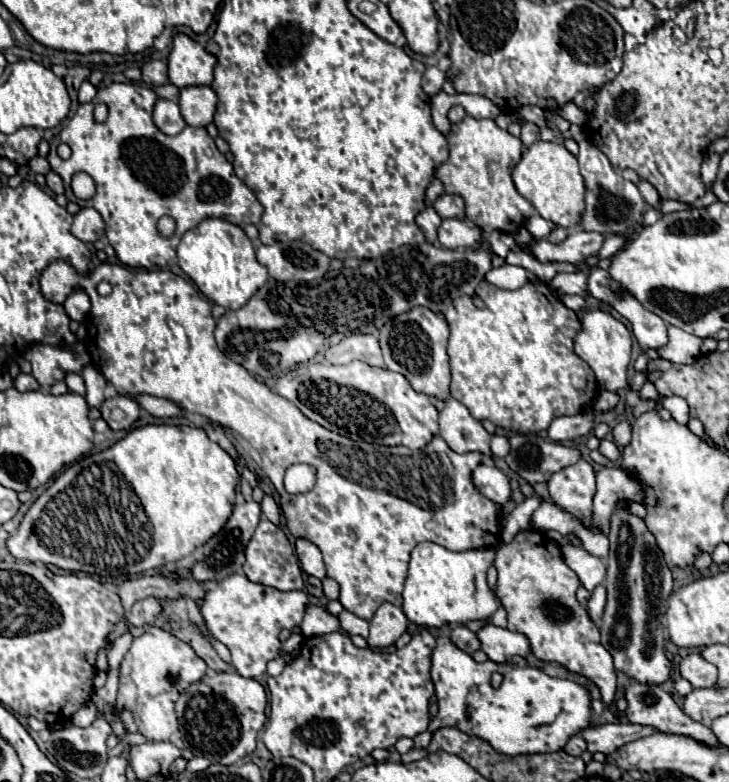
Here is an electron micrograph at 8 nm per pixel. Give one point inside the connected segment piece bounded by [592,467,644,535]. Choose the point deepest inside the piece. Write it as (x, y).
(613, 482)

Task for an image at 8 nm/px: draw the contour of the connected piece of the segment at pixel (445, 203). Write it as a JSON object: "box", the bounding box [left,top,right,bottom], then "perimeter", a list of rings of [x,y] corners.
{"box":[434,195,466,219],"perimeter":[[[440,195],[434,203],[434,209],[442,219],[466,219],[464,201],[456,195]]]}

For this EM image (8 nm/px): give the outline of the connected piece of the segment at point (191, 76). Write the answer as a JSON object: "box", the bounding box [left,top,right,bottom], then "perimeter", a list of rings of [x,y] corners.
{"box":[168,35,216,87],"perimeter":[[[188,35],[174,37],[174,49],[168,57],[168,79],[176,87],[210,85],[216,57]]]}

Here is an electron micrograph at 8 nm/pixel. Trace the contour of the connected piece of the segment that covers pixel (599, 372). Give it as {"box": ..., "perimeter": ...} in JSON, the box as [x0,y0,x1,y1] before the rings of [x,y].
{"box":[574,309,632,391],"perimeter":[[[600,309],[584,311],[582,331],[574,337],[574,353],[592,367],[602,389],[620,391],[620,389],[628,387],[626,371],[628,371],[628,363],[630,363],[630,351],[632,351],[632,335],[618,319],[614,319],[612,315],[600,311]]]}

